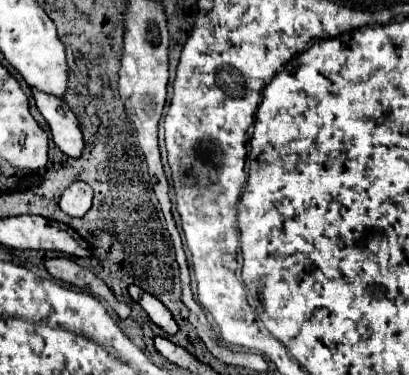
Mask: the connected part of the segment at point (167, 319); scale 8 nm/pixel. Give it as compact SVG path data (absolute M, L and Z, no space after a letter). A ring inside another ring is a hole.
M134 284L128 286L128 294L132 296L134 302L138 302L138 304L148 312L148 316L150 316L150 320L152 320L154 324L158 324L158 326L160 326L162 330L166 330L168 334L176 334L176 332L178 332L178 324L174 322L170 310L168 310L162 302L158 302L152 294L140 290L140 288L134 286Z

